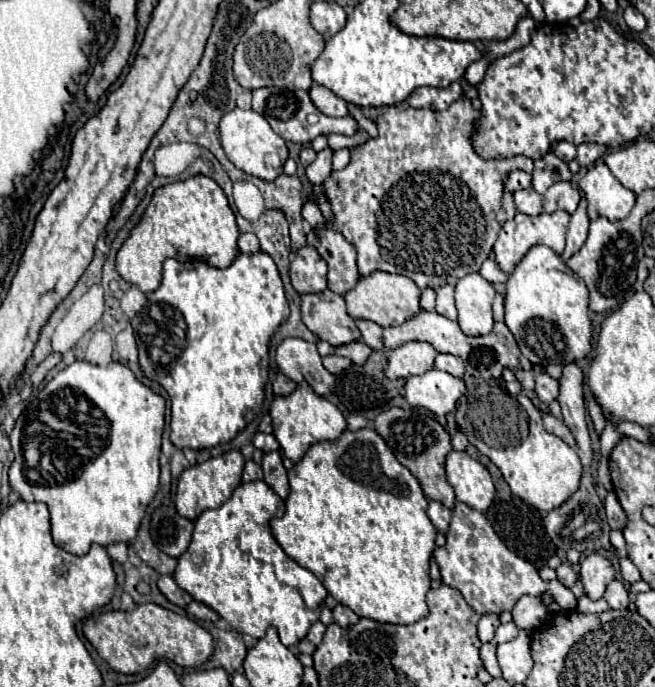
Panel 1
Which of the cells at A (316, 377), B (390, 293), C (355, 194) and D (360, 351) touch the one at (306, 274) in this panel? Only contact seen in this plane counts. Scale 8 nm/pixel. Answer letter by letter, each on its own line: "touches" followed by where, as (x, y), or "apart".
A: apart
B: apart
C: apart
D: apart

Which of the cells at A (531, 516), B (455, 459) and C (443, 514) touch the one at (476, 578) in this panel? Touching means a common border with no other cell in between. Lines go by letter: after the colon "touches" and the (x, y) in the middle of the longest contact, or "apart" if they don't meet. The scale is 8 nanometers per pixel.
A: touches (506, 545)
B: touches (470, 507)
C: touches (449, 521)

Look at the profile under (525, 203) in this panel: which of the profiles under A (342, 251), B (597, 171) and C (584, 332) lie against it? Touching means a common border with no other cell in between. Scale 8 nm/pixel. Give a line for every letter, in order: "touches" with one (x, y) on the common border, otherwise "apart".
A: apart
B: apart
C: apart

